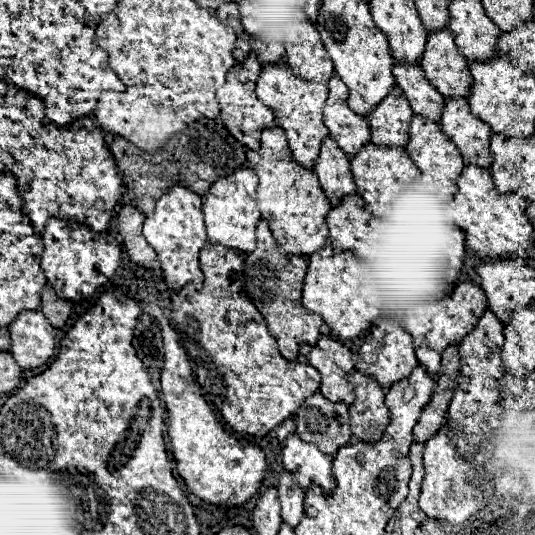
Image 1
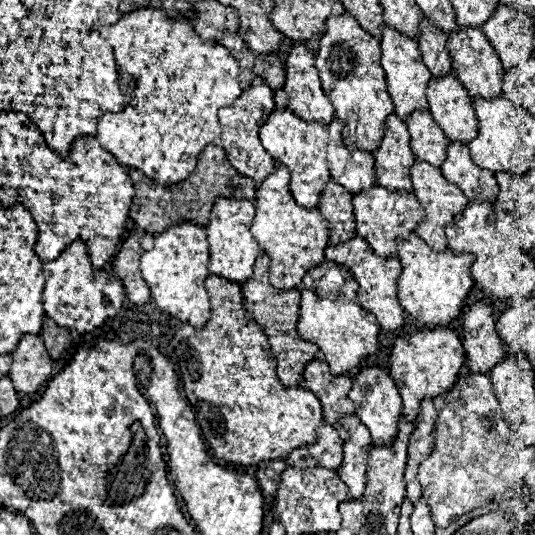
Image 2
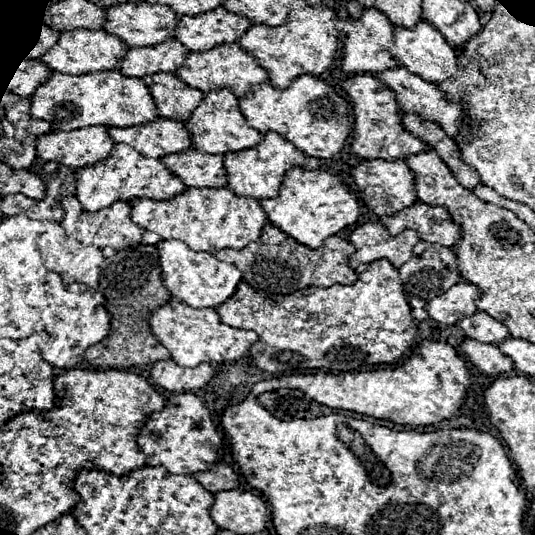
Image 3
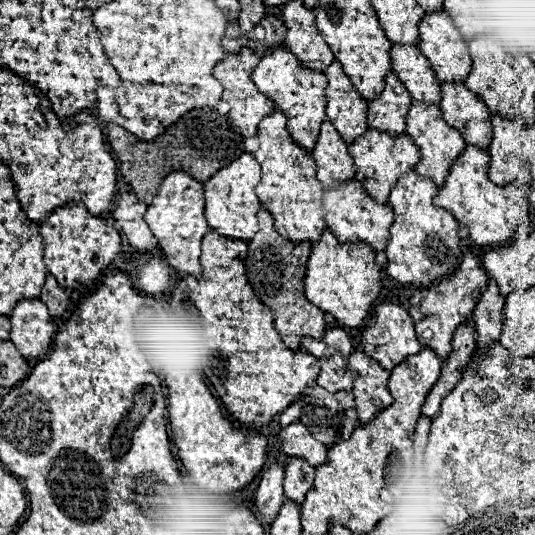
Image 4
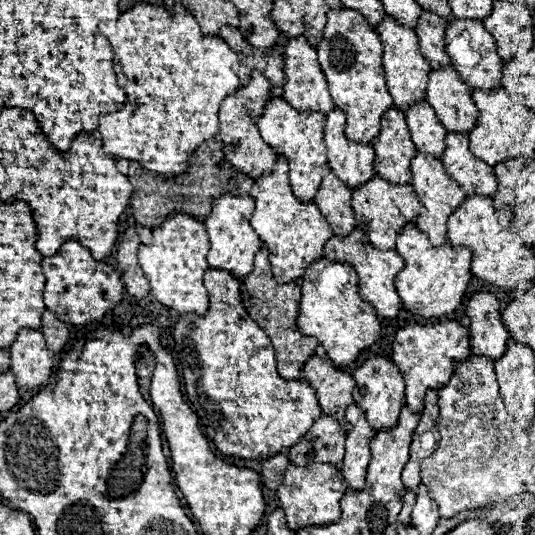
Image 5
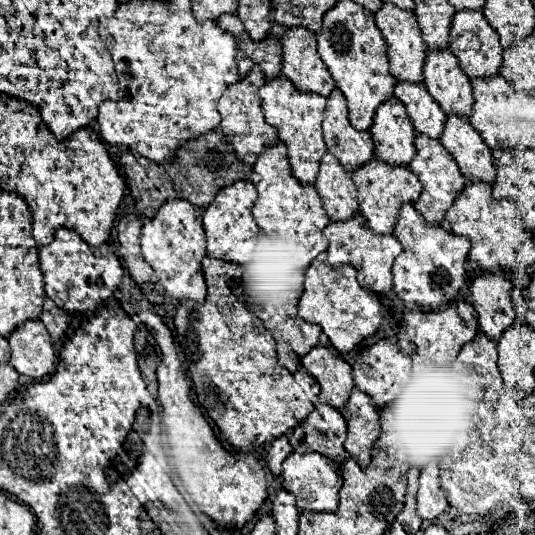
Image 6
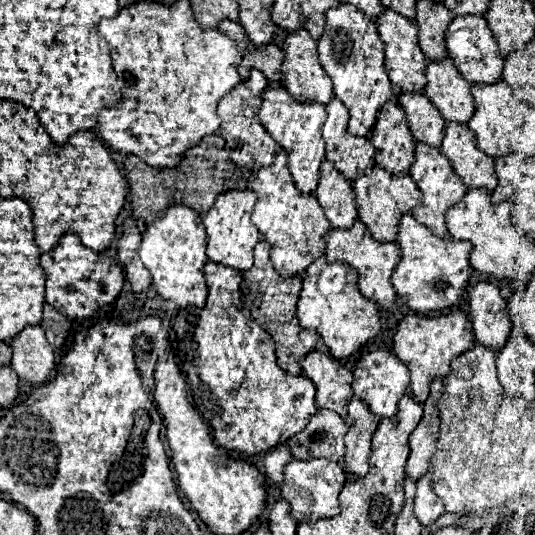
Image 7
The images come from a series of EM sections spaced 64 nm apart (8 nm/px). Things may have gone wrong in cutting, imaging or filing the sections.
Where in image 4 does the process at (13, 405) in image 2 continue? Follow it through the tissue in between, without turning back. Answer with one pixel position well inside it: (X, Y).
(7, 368)

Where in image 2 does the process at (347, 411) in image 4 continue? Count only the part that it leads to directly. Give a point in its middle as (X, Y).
(328, 452)

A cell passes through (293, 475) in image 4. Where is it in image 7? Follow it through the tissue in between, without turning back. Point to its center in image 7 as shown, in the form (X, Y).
(284, 531)

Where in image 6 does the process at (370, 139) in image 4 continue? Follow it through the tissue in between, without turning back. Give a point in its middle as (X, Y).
(383, 189)

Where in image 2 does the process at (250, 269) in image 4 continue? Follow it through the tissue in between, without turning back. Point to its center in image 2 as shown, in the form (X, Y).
(277, 311)

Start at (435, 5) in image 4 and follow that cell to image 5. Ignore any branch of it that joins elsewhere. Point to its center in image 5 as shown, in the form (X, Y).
(432, 29)

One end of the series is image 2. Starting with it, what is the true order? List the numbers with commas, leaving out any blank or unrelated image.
2, 5, 7, 6, 1, 3, 4

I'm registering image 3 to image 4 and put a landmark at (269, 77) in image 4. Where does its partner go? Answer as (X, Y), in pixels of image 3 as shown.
(92, 193)

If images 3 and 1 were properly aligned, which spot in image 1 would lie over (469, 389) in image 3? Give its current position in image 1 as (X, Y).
(232, 500)

